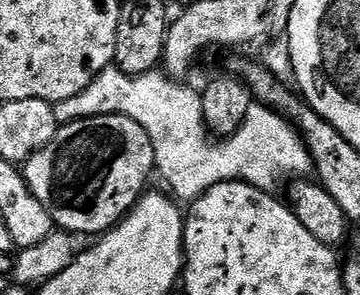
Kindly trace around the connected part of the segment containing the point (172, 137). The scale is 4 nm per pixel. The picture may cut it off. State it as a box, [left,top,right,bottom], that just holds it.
[55,66,313,202]

